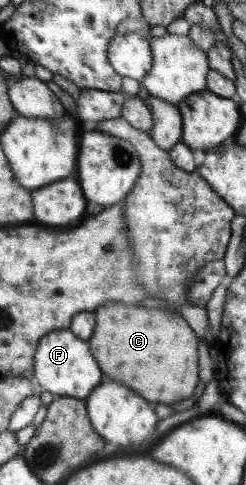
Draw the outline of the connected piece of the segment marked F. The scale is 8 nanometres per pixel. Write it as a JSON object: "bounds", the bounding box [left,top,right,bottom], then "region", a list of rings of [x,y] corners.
{"bounds":[34,329,101,400],"region":[[[68,329],[49,332],[36,342],[34,379],[41,390],[59,397],[73,397],[84,400],[101,380],[99,366],[91,356],[88,341],[79,340]]]}

